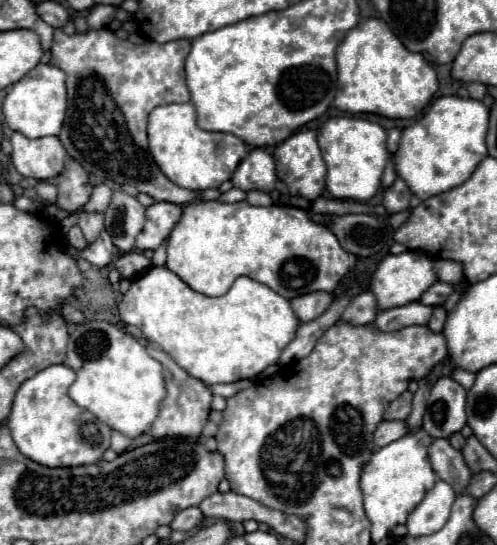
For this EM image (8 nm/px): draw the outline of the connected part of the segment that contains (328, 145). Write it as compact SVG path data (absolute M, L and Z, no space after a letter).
M336 116L324 122L318 134L318 144L328 166L326 190L334 198L370 200L378 192L380 178L388 162L386 130L380 124L356 116Z

